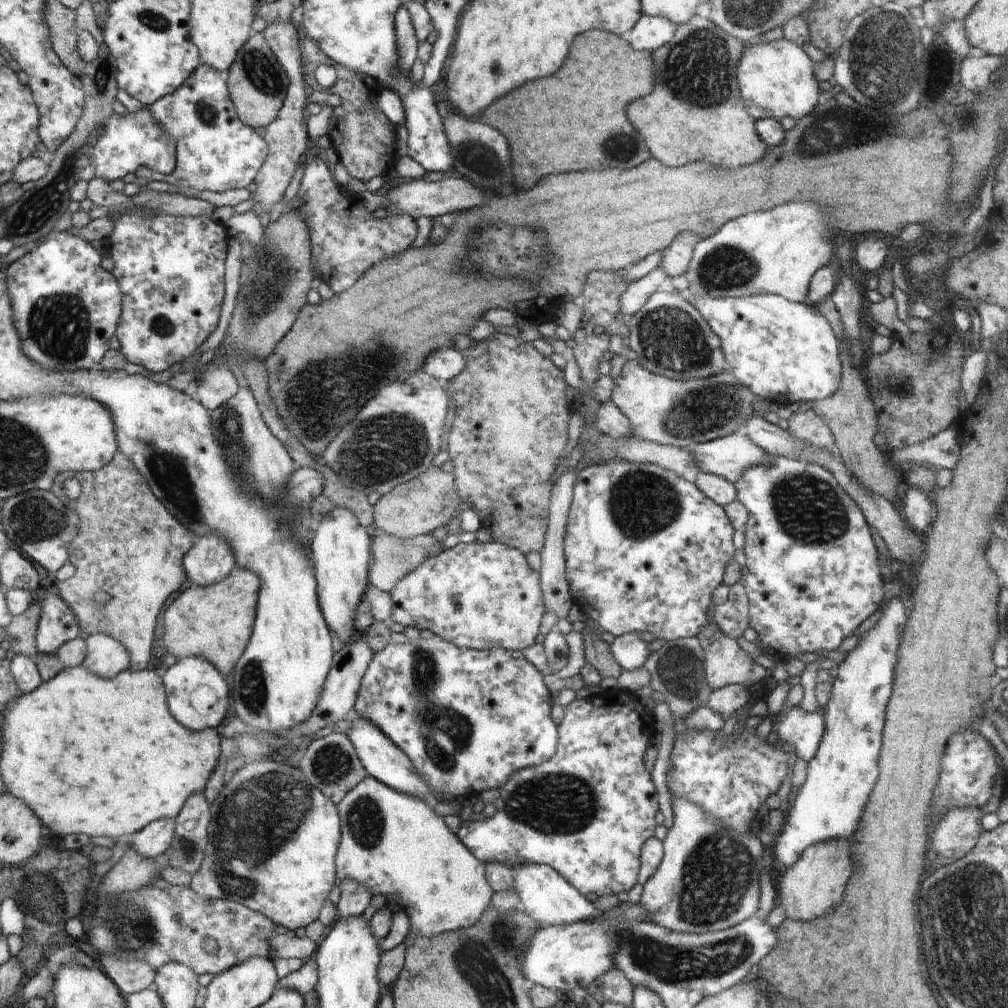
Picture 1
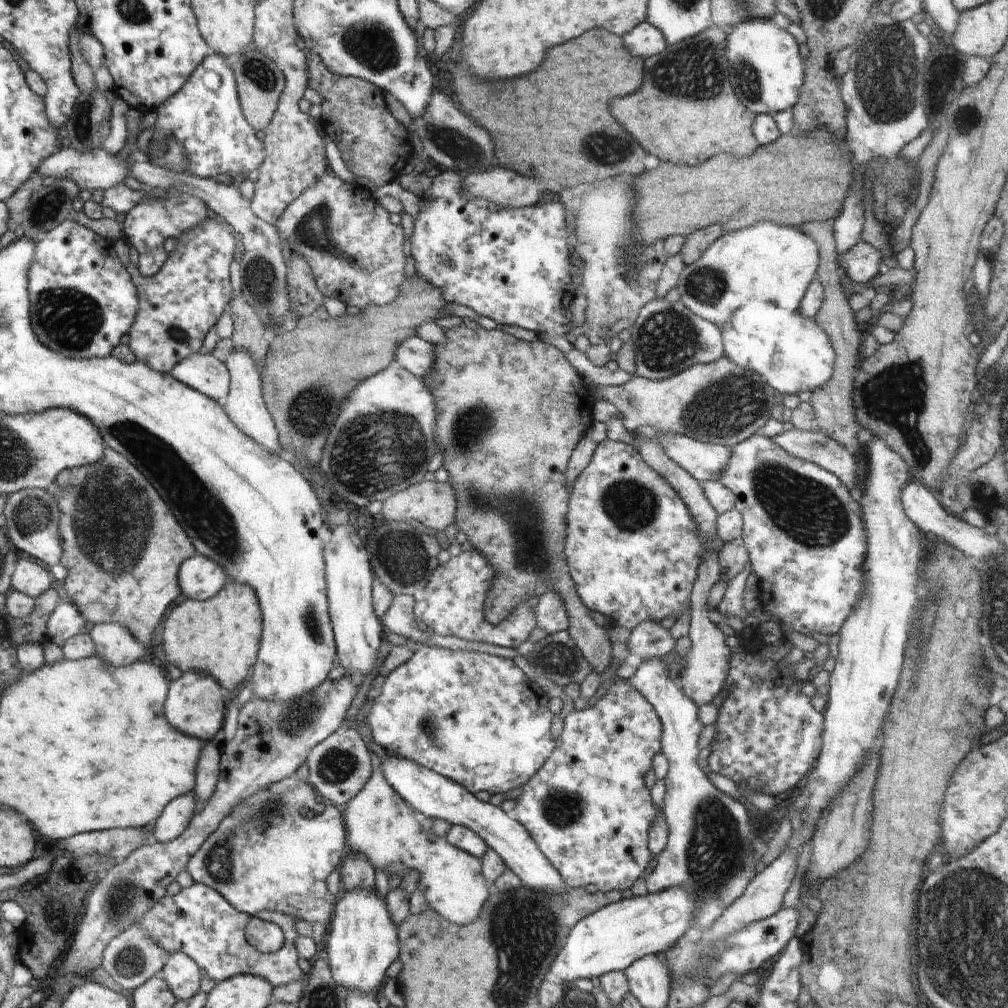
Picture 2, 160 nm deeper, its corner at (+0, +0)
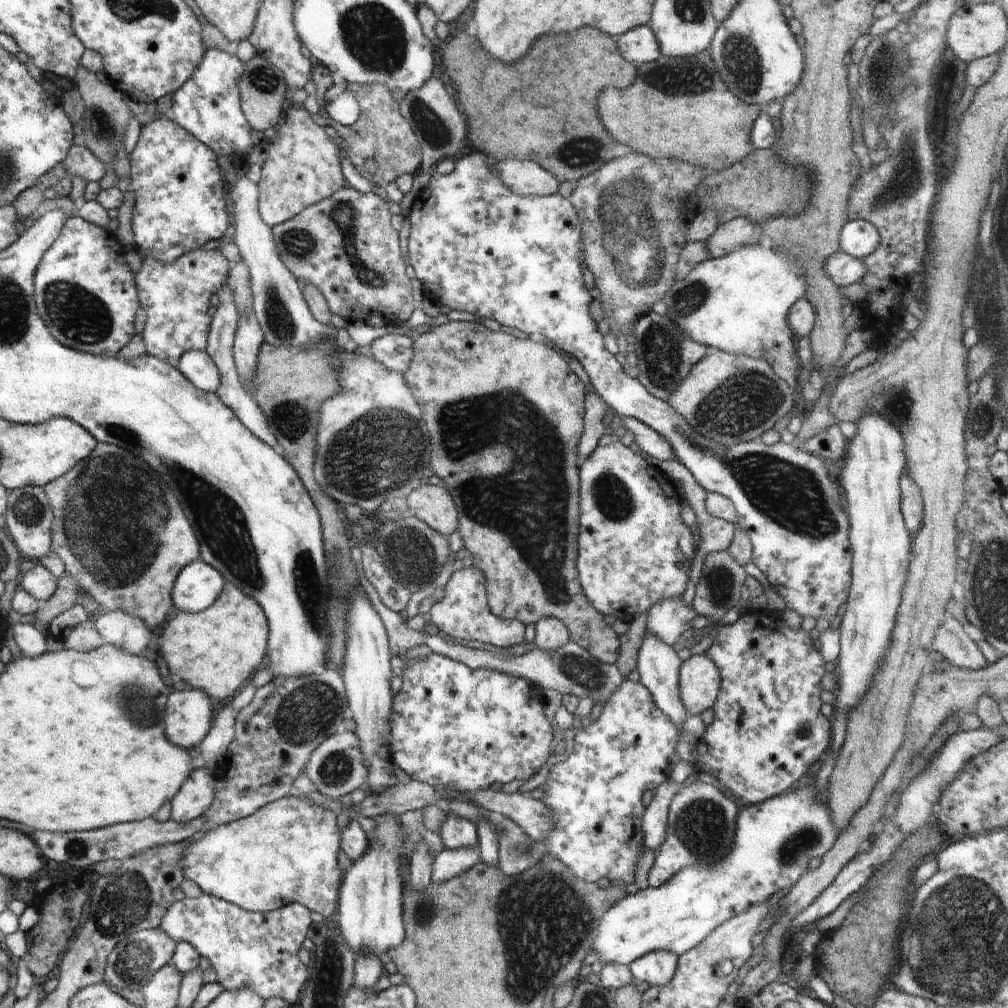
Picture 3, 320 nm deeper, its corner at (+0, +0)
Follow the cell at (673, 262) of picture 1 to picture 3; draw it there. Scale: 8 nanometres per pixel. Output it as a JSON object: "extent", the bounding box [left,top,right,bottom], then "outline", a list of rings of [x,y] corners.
{"extent":[705,217,760,257],"outline":[[[746,217],[720,223],[705,242],[709,256],[723,257],[735,250],[760,244],[760,232],[754,229],[754,225]]]}

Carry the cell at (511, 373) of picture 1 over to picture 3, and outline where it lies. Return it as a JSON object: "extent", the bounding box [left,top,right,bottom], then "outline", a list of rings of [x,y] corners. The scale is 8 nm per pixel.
{"extent":[401,321,619,665],"outline":[[[446,321],[413,339],[413,357],[408,368],[401,373],[410,392],[415,395],[427,426],[432,458],[432,472],[451,492],[459,514],[458,534],[462,537],[468,555],[472,556],[473,566],[485,578],[487,603],[492,614],[501,619],[514,619],[524,626],[536,624],[541,618],[554,617],[561,620],[569,630],[569,640],[585,648],[600,662],[614,665],[619,657],[619,635],[604,622],[604,615],[598,612],[587,599],[579,581],[576,560],[579,537],[579,465],[577,444],[583,433],[583,414],[585,411],[586,385],[568,367],[566,360],[556,350],[530,339],[520,339],[509,333],[492,331],[476,321]]]}

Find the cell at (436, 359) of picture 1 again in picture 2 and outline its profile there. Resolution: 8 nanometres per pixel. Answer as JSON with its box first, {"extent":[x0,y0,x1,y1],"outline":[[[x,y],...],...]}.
{"extent":[393,335,433,379],"outline":[[[416,335],[402,339],[393,350],[393,361],[419,379],[429,372],[433,358],[432,344]]]}

